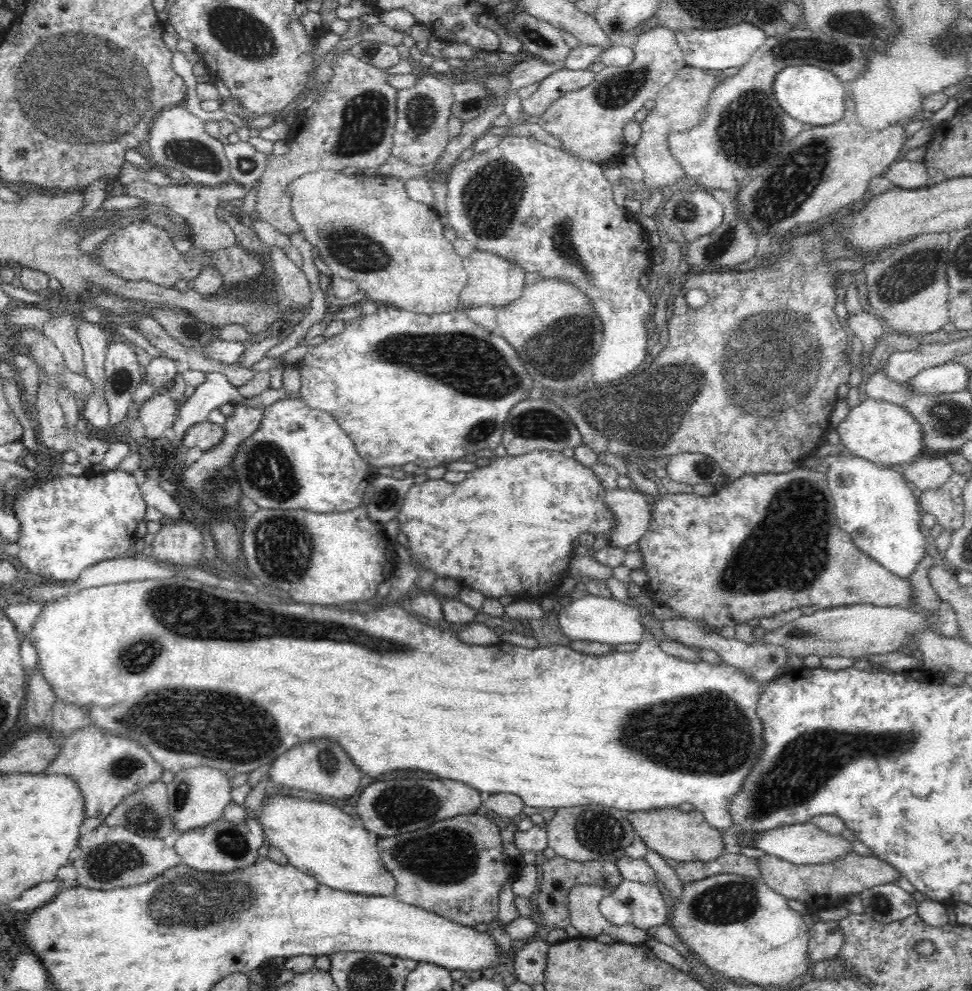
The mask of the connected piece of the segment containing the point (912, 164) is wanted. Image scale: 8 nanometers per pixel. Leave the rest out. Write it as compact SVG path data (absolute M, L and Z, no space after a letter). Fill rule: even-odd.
M902 159L892 163L883 173L893 186L906 190L916 190L916 188L927 186L929 179L928 169L923 161Z

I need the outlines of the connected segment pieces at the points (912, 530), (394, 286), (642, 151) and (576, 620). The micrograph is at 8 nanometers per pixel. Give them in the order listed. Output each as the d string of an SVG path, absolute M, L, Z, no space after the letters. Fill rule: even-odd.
M847 451L838 455L827 456L825 461L828 465L825 476L827 484L835 503L835 518L840 529L847 532L854 545L864 552L864 555L872 558L872 561L881 564L898 578L910 578L912 572L918 568L918 564L926 556L927 538L920 529L921 514L918 499L914 497L909 483L894 468L878 468L874 462L858 458Z
M323 170L299 176L288 184L286 193L292 195L292 215L306 240L316 246L334 275L353 281L367 293L367 299L416 314L439 315L459 310L460 293L469 282L463 258L444 237L444 218L427 204L412 200L404 182L400 177L374 172L346 175L342 171Z
M685 67L676 74L676 78L664 87L655 98L655 106L648 111L646 118L640 122L642 137L634 146L633 156L645 172L645 185L649 188L671 187L686 178L684 167L674 159L667 142L671 133L686 133L696 128L704 116L710 94L721 82L703 69Z
M588 593L579 599L572 600L570 604L562 608L558 616L558 624L562 634L570 640L589 640L590 642L606 642L606 644L630 644L630 642L639 644L643 640L646 631L643 613L639 609L640 607L636 609L636 607L622 603L621 600L614 599L612 596L608 598Z

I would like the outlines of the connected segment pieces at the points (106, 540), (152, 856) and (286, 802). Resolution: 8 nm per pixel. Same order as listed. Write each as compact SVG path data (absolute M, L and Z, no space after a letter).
M118 469L112 470L112 472L106 472L104 475L92 475L91 473L86 473L82 476L58 476L48 480L42 485L33 485L24 491L17 492L17 496L10 500L10 508L20 522L19 538L10 541L18 544L20 547L20 553L18 554L17 559L20 560L21 564L28 567L30 572L40 576L48 576L48 578L52 578L53 582L60 582L77 579L84 569L87 569L100 561L132 556L137 542L136 525L145 519L147 508L146 502L144 502L141 491L139 490L138 481L139 476L137 474L128 473Z
M107 824L81 831L77 848L70 859L76 867L79 886L90 890L114 890L120 886L142 884L183 863L175 847L168 848L164 839L138 836L124 827Z
M274 794L265 798L255 815L263 828L266 843L279 848L288 858L290 865L313 876L320 884L325 884L334 890L380 896L391 896L396 890L396 879L384 866L377 848L377 835L372 835L366 830L353 814L343 812L342 806L336 807L323 801Z

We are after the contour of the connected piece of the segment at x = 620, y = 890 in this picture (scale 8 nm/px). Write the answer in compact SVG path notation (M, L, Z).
M623 879L611 892L616 900L628 905L632 911L632 924L642 930L668 924L669 909L663 898L664 891L658 884L642 884Z

